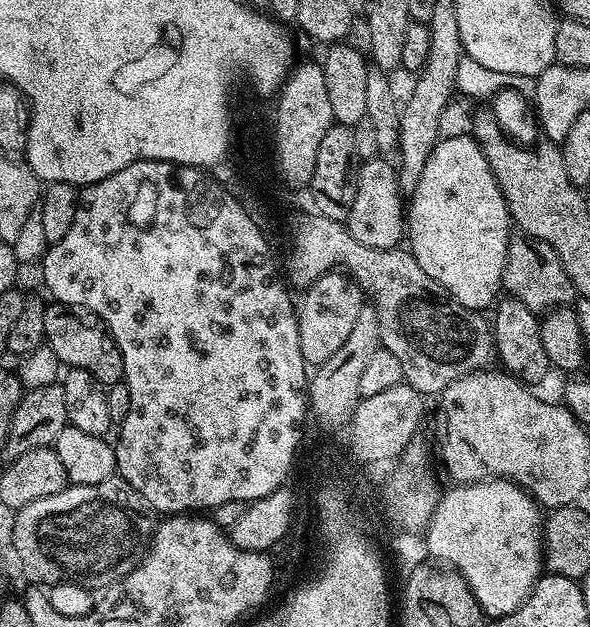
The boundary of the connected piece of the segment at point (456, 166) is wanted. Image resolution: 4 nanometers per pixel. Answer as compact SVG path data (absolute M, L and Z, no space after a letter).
M470 134L440 138L429 153L429 161L425 161L425 169L421 169L421 181L417 181L417 189L410 192L405 207L405 239L408 244L411 242L409 250L417 265L458 303L482 312L483 307L490 308L500 298L512 238L513 224L507 202L479 144Z

